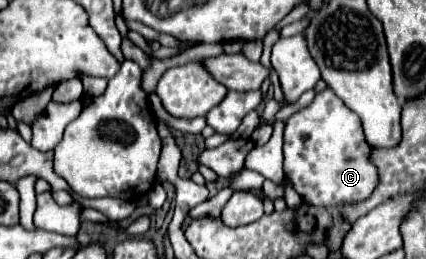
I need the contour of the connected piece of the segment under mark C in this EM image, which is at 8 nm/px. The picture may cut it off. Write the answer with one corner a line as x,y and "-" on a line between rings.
329,87
315,95
315,103
299,109
287,119
285,143
283,143
283,157
285,157
283,171
285,177
291,181
293,189
299,191
305,203
331,209
335,205
351,205
369,199
371,191
375,191
375,187
379,185
379,171
371,163
369,153
371,153
371,145
363,135
359,117

